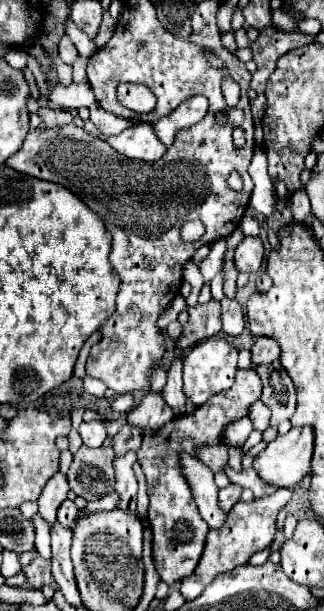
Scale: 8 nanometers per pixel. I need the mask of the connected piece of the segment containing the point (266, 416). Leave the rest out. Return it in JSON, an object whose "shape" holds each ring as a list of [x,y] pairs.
{"shape":[[[260,400],[258,402],[254,402],[250,408],[248,408],[248,414],[246,414],[250,420],[252,420],[252,424],[254,424],[254,430],[258,430],[258,432],[264,432],[270,424],[268,424],[268,420],[270,420],[270,410],[268,410],[268,406],[264,406]]]}

